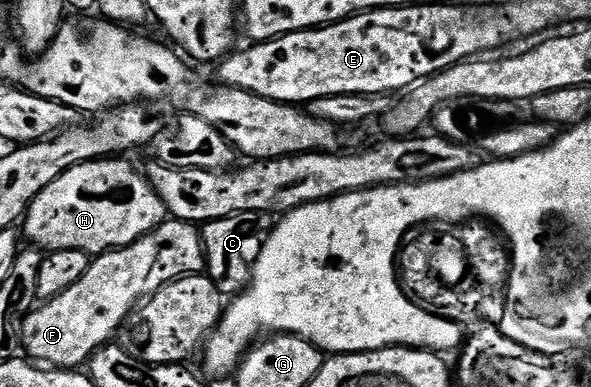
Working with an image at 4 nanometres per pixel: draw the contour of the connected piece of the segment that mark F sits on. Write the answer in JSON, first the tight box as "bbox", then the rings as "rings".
{"bbox":[20,219,205,370],"rings":[[[166,219],[154,232],[148,232],[143,238],[131,242],[131,246],[112,248],[89,261],[87,274],[75,282],[75,286],[67,286],[63,294],[44,301],[34,307],[21,323],[20,347],[25,348],[24,355],[30,361],[53,370],[77,370],[88,365],[97,349],[105,347],[120,333],[122,324],[146,298],[153,296],[172,280],[190,274],[205,272],[205,247],[201,245],[201,233],[198,225],[188,224],[182,220]]]}

